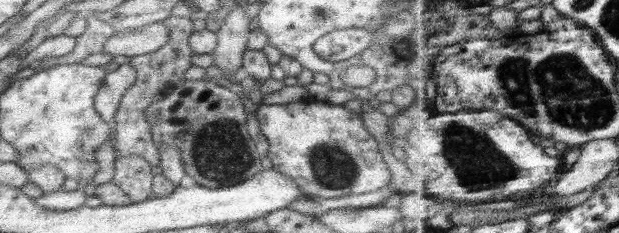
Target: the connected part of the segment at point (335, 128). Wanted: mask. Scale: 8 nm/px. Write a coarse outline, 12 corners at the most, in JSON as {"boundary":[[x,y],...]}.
{"boundary":[[260,103],[272,168],[305,196],[389,181],[359,113]]}

